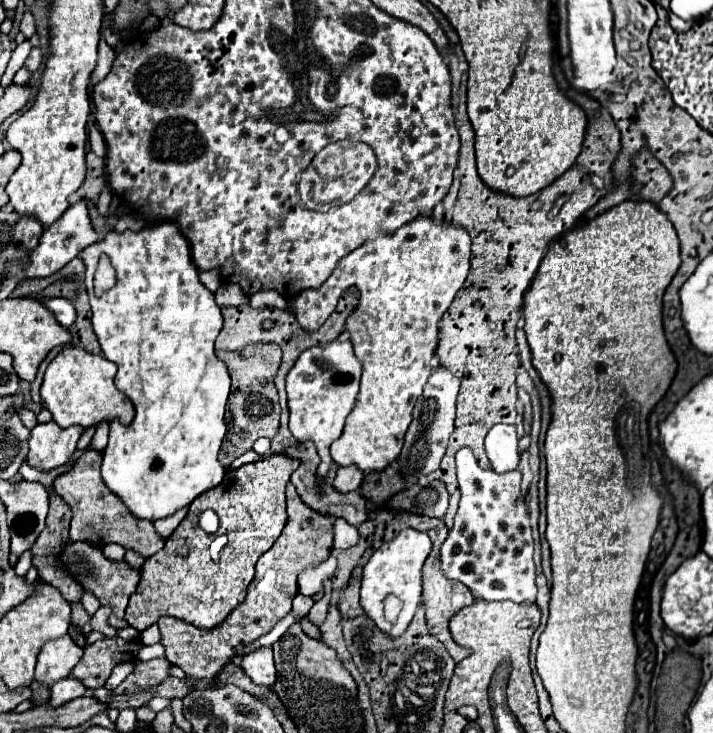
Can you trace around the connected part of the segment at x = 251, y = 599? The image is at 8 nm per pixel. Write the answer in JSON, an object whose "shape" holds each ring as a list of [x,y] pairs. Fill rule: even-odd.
{"shape":[[[287,485],[287,525],[273,547],[257,561],[257,573],[247,589],[245,601],[231,611],[231,615],[213,629],[193,627],[177,617],[161,617],[157,621],[161,631],[161,643],[169,663],[181,667],[191,679],[213,679],[235,655],[245,651],[261,635],[269,633],[291,611],[291,601],[297,595],[297,577],[307,567],[321,565],[333,545],[333,517],[321,515],[307,507],[295,487]]]}

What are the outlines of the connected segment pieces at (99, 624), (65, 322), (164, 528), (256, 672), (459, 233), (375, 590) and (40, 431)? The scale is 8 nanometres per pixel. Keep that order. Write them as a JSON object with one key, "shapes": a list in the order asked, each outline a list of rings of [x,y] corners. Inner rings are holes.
{"shapes":[[[[99,607],[99,611],[97,611],[97,613],[91,617],[91,621],[83,627],[83,631],[85,631],[85,633],[89,633],[89,631],[101,631],[105,637],[115,637],[117,631],[107,625],[109,613],[111,613],[109,607]]],[[[49,299],[45,301],[45,305],[55,313],[55,319],[63,325],[63,327],[71,327],[77,319],[77,309],[69,299]]],[[[187,507],[181,509],[181,511],[177,511],[177,515],[171,515],[169,519],[161,519],[161,521],[153,523],[153,525],[155,525],[155,531],[159,533],[159,537],[167,539],[167,537],[173,533],[173,529],[185,519],[185,515],[187,515]]],[[[271,647],[251,651],[243,657],[241,669],[255,685],[271,687],[275,683],[275,665],[273,665],[273,651]]],[[[415,217],[389,235],[365,241],[339,261],[319,289],[305,289],[289,301],[297,323],[305,331],[313,331],[333,313],[337,293],[349,285],[359,289],[359,305],[347,317],[345,331],[363,365],[361,391],[341,437],[331,445],[337,465],[357,465],[363,473],[383,471],[401,453],[413,405],[431,375],[429,361],[437,347],[437,323],[465,283],[469,255],[467,229],[445,219]]],[[[403,527],[399,535],[387,543],[383,543],[363,567],[363,581],[361,581],[361,609],[365,615],[385,633],[397,637],[405,631],[409,621],[415,615],[417,605],[421,603],[421,567],[431,551],[431,539],[427,533],[415,531],[411,527]],[[385,595],[397,595],[403,601],[403,609],[395,623],[387,623],[383,619],[383,599]]],[[[55,421],[31,429],[27,463],[39,471],[51,471],[65,465],[77,449],[83,429],[73,425],[69,429],[57,427]]]]}

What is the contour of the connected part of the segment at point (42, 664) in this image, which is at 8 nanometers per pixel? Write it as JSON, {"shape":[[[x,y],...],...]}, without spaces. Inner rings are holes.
{"shape":[[[69,635],[45,643],[37,659],[35,681],[51,687],[53,683],[67,679],[71,675],[71,669],[79,663],[81,655],[83,649],[75,645],[75,641]]]}

